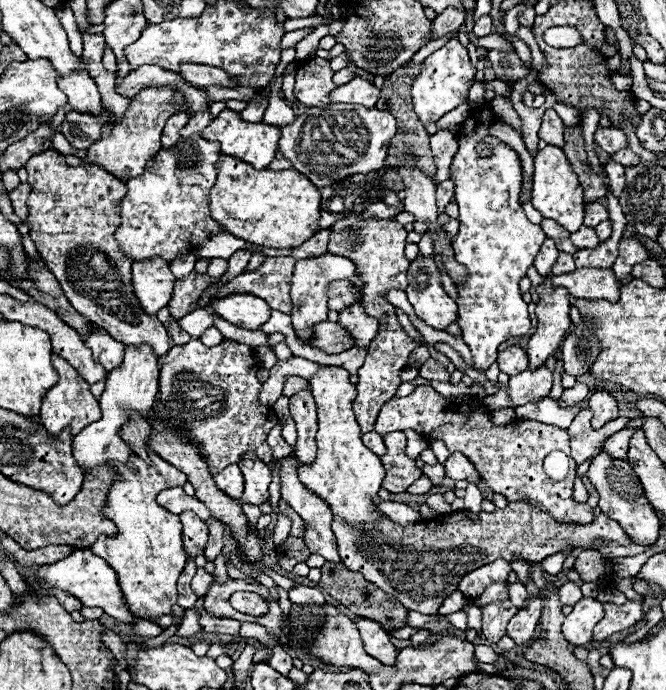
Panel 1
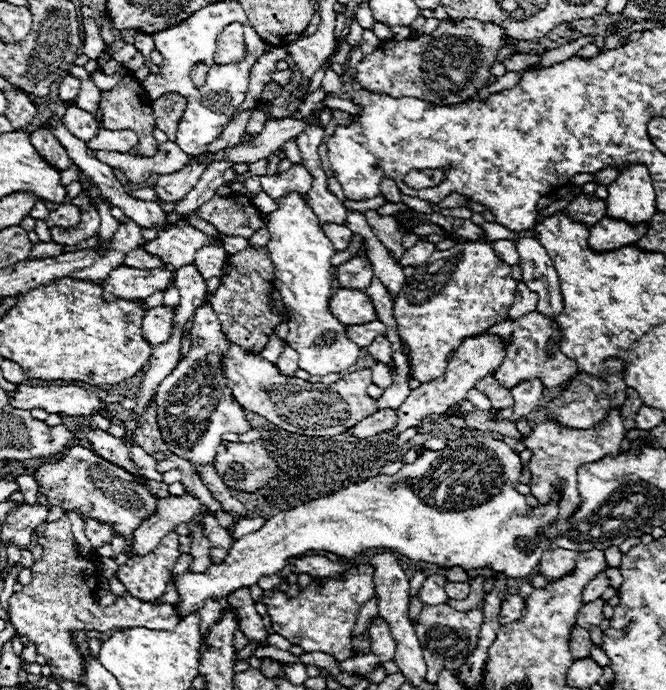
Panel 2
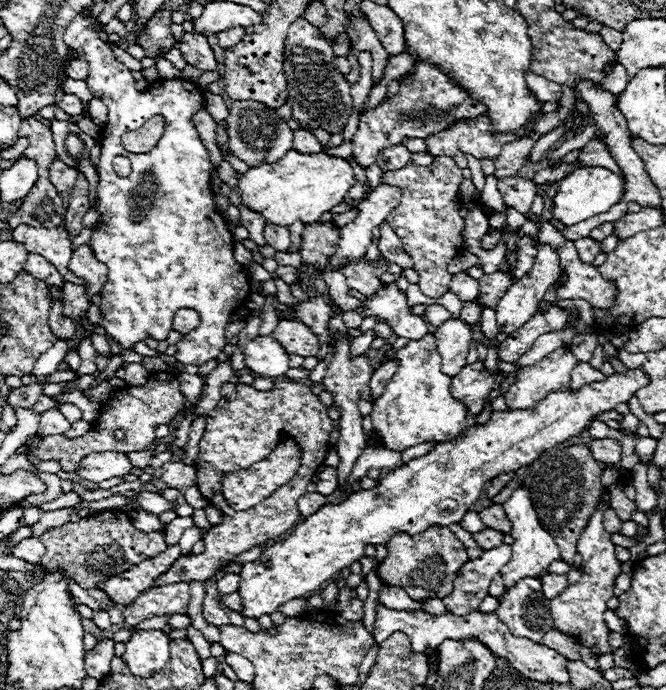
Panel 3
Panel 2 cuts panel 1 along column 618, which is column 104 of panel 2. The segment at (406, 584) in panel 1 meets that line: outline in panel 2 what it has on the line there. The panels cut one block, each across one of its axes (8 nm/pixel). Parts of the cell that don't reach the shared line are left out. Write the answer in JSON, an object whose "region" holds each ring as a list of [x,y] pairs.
{"region":[[[86,518],[84,524],[86,524],[86,536],[88,536],[88,540],[92,542],[94,548],[108,544],[114,536],[110,524],[100,524],[98,520],[92,520],[92,518]]]}

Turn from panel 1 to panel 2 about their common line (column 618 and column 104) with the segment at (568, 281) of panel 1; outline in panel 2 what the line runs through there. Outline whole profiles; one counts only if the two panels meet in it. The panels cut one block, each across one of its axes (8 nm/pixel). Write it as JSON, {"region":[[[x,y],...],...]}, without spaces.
{"region":[[[114,268],[102,284],[104,300],[124,298],[124,300],[146,300],[156,290],[168,290],[172,284],[174,272],[168,268],[152,268],[152,270],[138,270],[138,268]]]}

